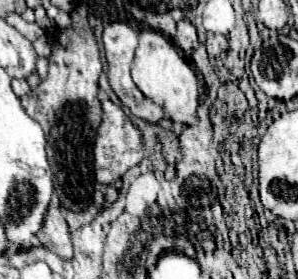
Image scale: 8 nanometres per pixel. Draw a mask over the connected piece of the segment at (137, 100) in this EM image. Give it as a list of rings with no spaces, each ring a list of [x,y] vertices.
[[[109,23],[105,25],[105,31],[103,31],[103,47],[105,47],[105,57],[107,57],[107,77],[109,77],[109,83],[111,83],[111,89],[115,91],[115,95],[119,97],[119,101],[129,107],[129,111],[135,115],[135,117],[141,117],[149,123],[157,123],[159,119],[163,119],[163,109],[159,105],[155,105],[151,99],[147,99],[139,89],[137,85],[133,83],[131,75],[129,75],[129,67],[131,67],[131,61],[133,61],[133,53],[137,49],[137,31],[133,31],[127,23]]]

